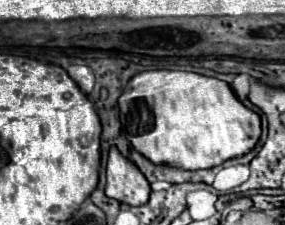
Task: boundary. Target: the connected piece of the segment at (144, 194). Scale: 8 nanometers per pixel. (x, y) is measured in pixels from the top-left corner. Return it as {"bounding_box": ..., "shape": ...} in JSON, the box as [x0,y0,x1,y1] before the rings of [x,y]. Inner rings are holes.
{"bounding_box":[106,147,150,205],"shape":[[[116,147],[110,149],[106,175],[106,197],[126,205],[144,205],[148,201],[150,183],[138,171],[138,167],[134,167],[134,163],[120,155]]]}

